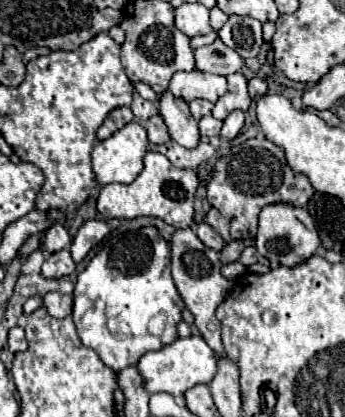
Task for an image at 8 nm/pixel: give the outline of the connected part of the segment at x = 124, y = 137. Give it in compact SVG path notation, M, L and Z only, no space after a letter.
M127 123L125 127L121 127L119 131L115 131L115 135L97 141L95 149L93 149L93 171L97 173L97 181L99 185L107 185L107 183L131 183L141 171L143 171L143 157L147 153L147 131L141 123Z

